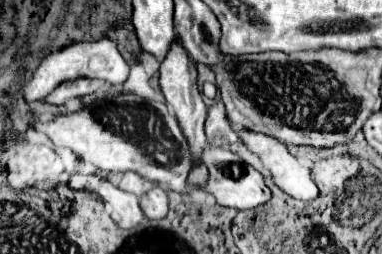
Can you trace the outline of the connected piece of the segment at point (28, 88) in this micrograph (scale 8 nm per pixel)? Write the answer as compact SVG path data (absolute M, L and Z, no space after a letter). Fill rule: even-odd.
M99 39L99 41L91 41L91 43L79 43L79 45L71 45L59 53L51 53L49 57L45 57L39 67L33 71L31 79L25 83L23 87L23 99L27 103L39 101L43 97L47 97L61 81L65 79L75 79L75 77L89 77L89 79L103 79L109 81L113 85L121 85L125 83L125 79L129 77L129 65L127 61L121 57L117 43L111 39Z

